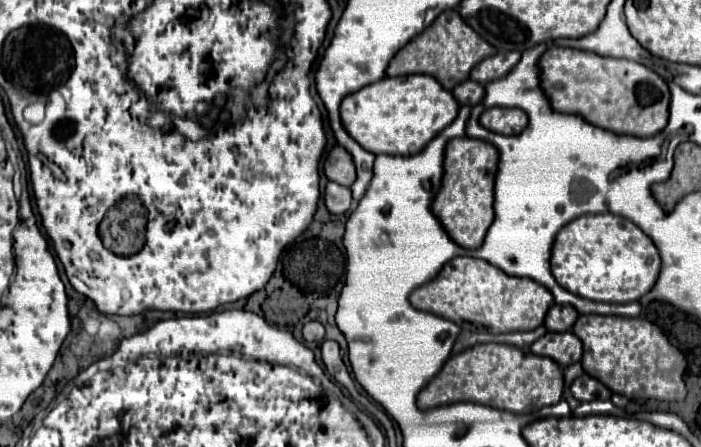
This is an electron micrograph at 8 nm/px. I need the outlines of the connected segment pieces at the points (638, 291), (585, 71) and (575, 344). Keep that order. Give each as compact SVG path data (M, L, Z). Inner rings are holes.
M612 213L582 215L564 225L556 235L550 263L554 277L564 289L574 295L606 303L638 301L654 287L662 265L652 239L632 221Z
M550 47L540 59L540 69L542 89L550 97L552 109L560 113L578 113L592 125L634 137L652 137L668 123L668 83L646 65L580 49Z
M548 331L544 337L534 341L530 349L536 355L552 357L556 363L560 363L560 367L568 367L582 359L582 341L572 331L564 333Z

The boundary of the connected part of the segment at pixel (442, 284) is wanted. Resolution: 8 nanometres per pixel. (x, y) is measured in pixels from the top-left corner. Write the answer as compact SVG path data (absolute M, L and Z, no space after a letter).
M454 257L448 261L438 277L418 287L410 295L414 309L440 315L458 325L484 325L492 333L532 331L544 323L544 317L554 303L552 293L532 279L510 277L502 269L476 257Z

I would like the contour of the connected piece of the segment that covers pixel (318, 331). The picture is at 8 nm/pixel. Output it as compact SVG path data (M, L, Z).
M308 321L306 325L304 325L304 339L306 341L316 341L316 343L320 343L322 339L324 339L324 325L320 323L320 321Z

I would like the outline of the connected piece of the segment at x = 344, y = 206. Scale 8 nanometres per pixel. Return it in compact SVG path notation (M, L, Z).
M328 183L326 185L326 195L324 195L324 201L326 201L326 207L330 213L334 215L342 215L350 209L350 203L352 203L352 191L344 185L338 185L338 183Z

